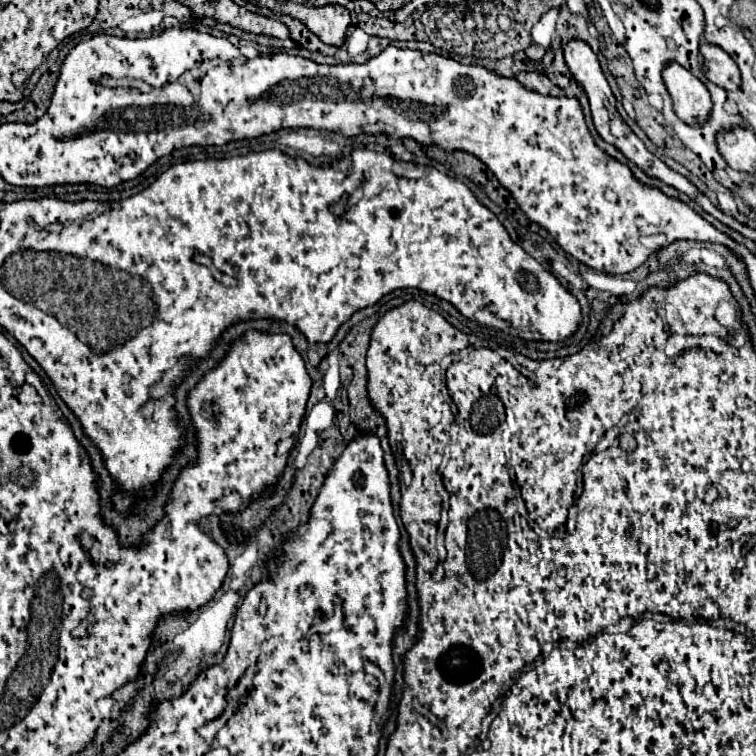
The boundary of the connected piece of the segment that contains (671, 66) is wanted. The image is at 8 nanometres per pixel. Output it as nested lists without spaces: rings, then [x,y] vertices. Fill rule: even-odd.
[[[669,62],[663,70],[663,82],[671,94],[673,108],[687,124],[699,124],[711,112],[711,96],[707,86],[677,62]]]

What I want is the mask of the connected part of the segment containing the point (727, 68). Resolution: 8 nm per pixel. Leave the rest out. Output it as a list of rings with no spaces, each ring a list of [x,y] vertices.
[[[709,42],[699,44],[699,54],[703,56],[703,66],[705,66],[705,76],[725,88],[725,90],[737,90],[741,84],[741,72],[735,64],[735,60],[719,46],[713,46]]]

